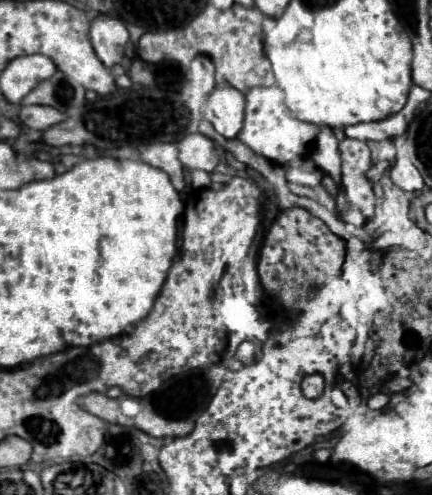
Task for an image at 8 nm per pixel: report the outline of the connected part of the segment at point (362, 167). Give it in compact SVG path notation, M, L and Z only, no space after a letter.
M345 138L339 144L339 152L343 160L345 190L341 190L337 196L337 212L345 222L363 224L363 220L359 220L357 214L367 210L369 206L367 198L371 198L373 202L371 184L365 178L365 172L371 166L371 152L367 142L351 140L351 138Z

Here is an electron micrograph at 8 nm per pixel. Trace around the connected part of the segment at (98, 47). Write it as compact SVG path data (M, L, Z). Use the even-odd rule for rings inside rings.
M99 14L91 22L89 38L91 38L97 58L107 68L111 68L111 66L119 64L123 58L125 44L129 42L129 30L121 18L109 16L109 14Z

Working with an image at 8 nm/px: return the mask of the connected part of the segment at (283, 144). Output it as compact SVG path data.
M275 86L271 88L251 88L247 92L247 106L245 106L245 124L239 132L239 140L249 146L255 154L265 156L267 160L275 164L289 164L295 158L303 158L307 154L309 144L317 138L319 126L301 122L291 116L291 110L287 110L283 92Z

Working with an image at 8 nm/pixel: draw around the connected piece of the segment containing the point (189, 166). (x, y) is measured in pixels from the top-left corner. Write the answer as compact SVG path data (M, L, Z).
M189 134L185 136L179 144L179 160L185 170L205 170L205 172L215 172L221 156L213 140L205 138L203 134Z

